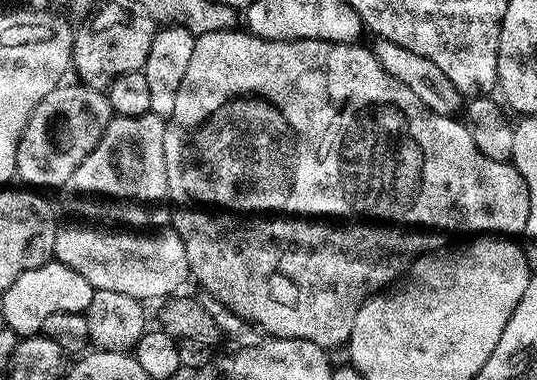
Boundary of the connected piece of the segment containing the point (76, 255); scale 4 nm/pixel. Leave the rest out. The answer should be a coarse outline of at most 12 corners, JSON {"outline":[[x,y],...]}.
{"outline":[[62,224],[56,261],[93,290],[169,299],[190,280],[172,227]]}

